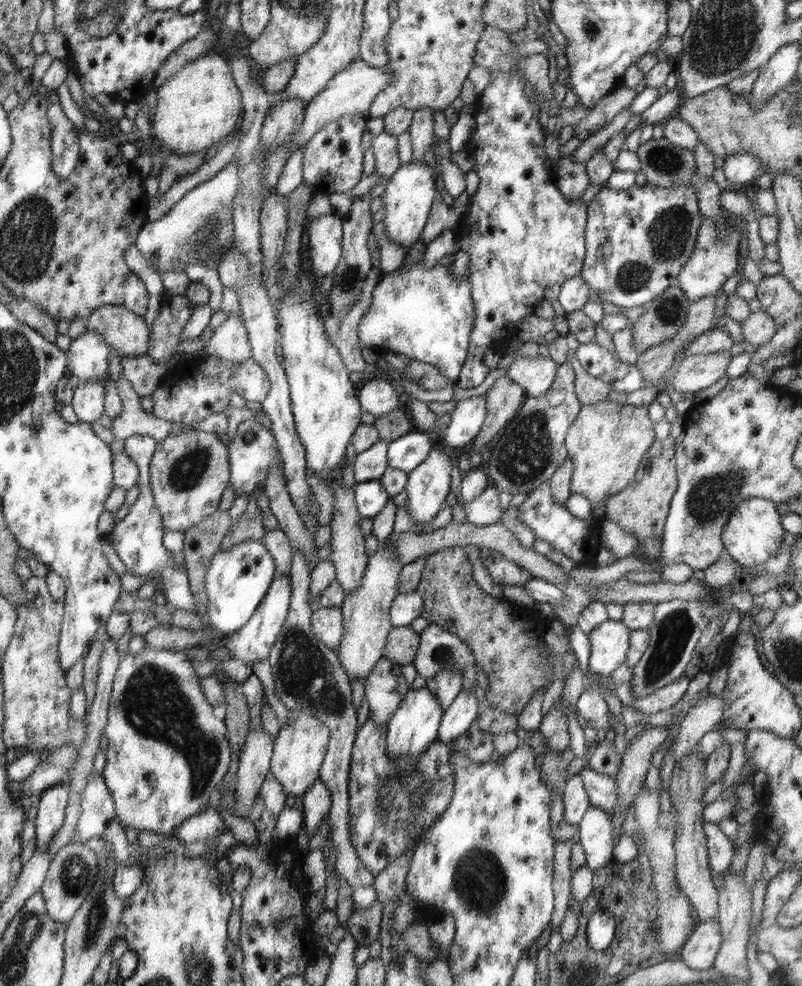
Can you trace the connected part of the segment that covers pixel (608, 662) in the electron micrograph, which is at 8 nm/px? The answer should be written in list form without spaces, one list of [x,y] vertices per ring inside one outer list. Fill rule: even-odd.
[[[608,619],[589,632],[591,655],[590,671],[602,678],[620,668],[626,662],[629,653],[631,630],[622,621]]]

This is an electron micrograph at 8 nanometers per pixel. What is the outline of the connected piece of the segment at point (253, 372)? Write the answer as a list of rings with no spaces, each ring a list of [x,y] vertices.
[[[186,356],[171,366],[166,376],[161,380],[160,386],[150,395],[154,401],[154,408],[151,414],[157,418],[170,421],[172,423],[196,423],[205,420],[212,414],[224,412],[227,405],[227,396],[231,392],[236,392],[246,401],[262,402],[270,392],[271,382],[264,369],[252,358],[242,364],[223,363],[218,357]]]

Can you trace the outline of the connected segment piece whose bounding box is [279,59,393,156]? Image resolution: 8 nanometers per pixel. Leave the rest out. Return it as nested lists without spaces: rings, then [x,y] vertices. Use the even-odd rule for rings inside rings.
[[[361,59],[346,66],[346,69],[338,72],[326,88],[320,91],[312,102],[306,103],[303,121],[300,128],[297,128],[289,140],[284,140],[279,147],[284,147],[289,156],[293,152],[298,152],[305,144],[322,128],[323,124],[328,124],[338,118],[350,114],[363,114],[369,110],[371,104],[378,94],[380,94],[393,80],[392,74],[383,68],[373,68],[364,63]]]

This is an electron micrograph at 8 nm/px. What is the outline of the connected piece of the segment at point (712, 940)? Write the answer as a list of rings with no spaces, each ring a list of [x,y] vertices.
[[[717,920],[700,921],[680,949],[677,958],[692,970],[710,970],[714,967],[720,945],[722,935]]]

